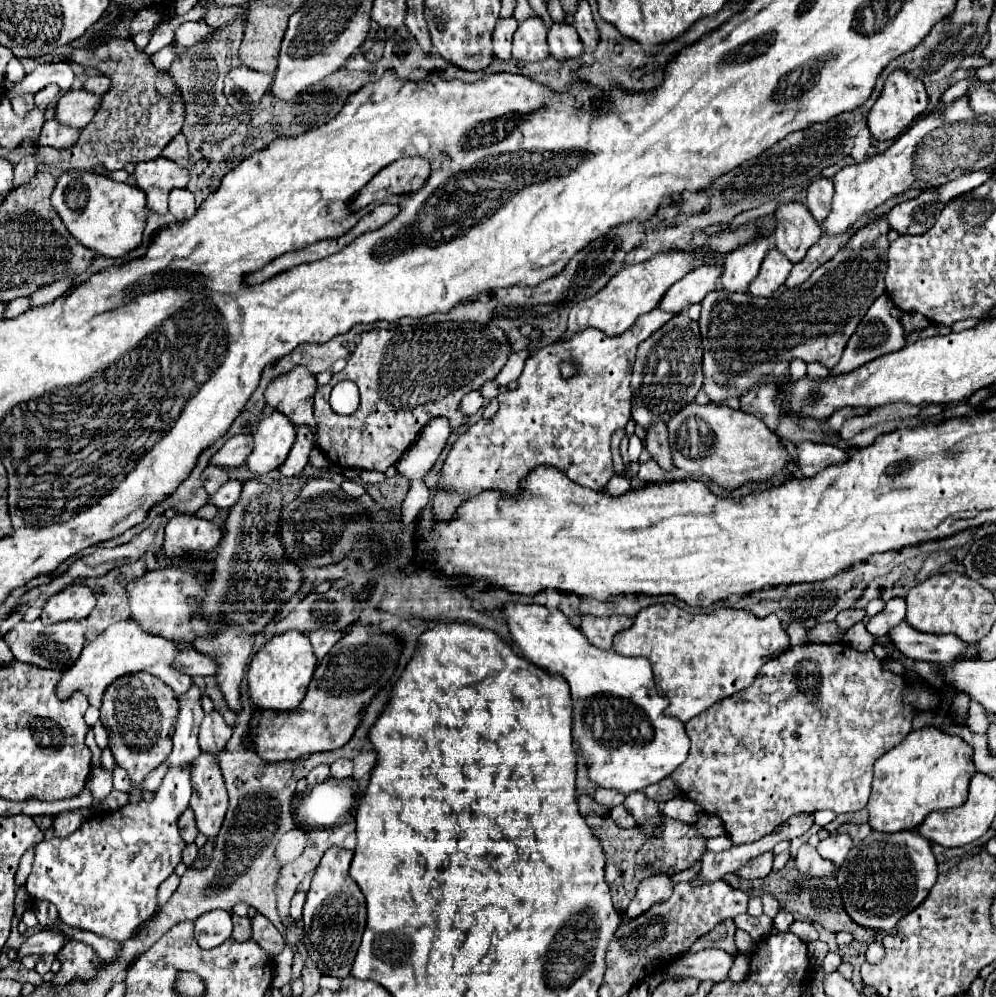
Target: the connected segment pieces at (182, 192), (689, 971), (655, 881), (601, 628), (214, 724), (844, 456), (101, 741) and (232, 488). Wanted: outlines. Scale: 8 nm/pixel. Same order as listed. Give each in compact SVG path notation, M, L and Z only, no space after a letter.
M173 189L169 193L169 211L177 221L189 219L197 211L193 193L189 189Z
M703 949L693 955L687 955L683 959L673 961L667 967L665 977L675 979L675 977L695 977L699 981L725 981L729 977L729 969L733 967L733 957L725 951L719 949Z
M665 873L643 879L641 885L637 887L635 899L627 907L627 917L641 915L643 911L647 911L647 907L651 907L651 903L659 903L667 899L667 895L671 895L671 887L673 887L671 877L667 877Z
M581 615L581 633L599 649L611 649L611 639L617 631L631 627L631 617L611 615L611 617L593 617Z
M217 709L207 713L199 729L199 747L209 753L219 753L229 737L231 737L231 727L225 723L223 715Z
M811 441L799 443L797 453L799 453L799 467L805 477L813 477L825 467L841 465L849 459L849 453L841 447L825 445L825 443L811 443Z
M97 721L97 723L93 725L93 731L95 731L95 741L97 741L97 745L99 745L101 749L105 749L105 747L109 745L109 735L107 735L107 729L103 727L103 723Z
M229 479L217 493L213 493L213 495L209 497L209 503L217 505L219 509L227 509L227 507L235 505L235 503L239 501L239 497L241 497L243 485L245 485L243 479L235 479L235 481Z

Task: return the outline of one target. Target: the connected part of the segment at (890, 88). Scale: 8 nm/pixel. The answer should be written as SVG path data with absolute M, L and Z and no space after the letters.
M893 71L887 81L885 87L881 91L881 95L877 97L877 101L873 103L869 115L867 115L867 125L873 133L873 137L877 141L889 141L889 139L897 139L901 135L901 131L917 117L921 115L929 105L929 97L927 91L923 87L923 83L919 79L915 79L909 71Z

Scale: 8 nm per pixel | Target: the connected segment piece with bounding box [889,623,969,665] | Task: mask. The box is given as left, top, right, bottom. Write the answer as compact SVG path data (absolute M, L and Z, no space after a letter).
M901 623L899 627L891 629L889 637L895 643L895 647L907 657L917 661L933 661L941 665L965 659L965 651L969 649L969 643L961 641L951 633L929 635L929 633L915 631L907 623Z

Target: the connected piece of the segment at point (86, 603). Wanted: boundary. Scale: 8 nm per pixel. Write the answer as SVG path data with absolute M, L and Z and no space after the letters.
M69 585L57 595L49 597L43 607L41 619L45 625L65 621L65 619L83 619L95 607L95 595L87 585Z

